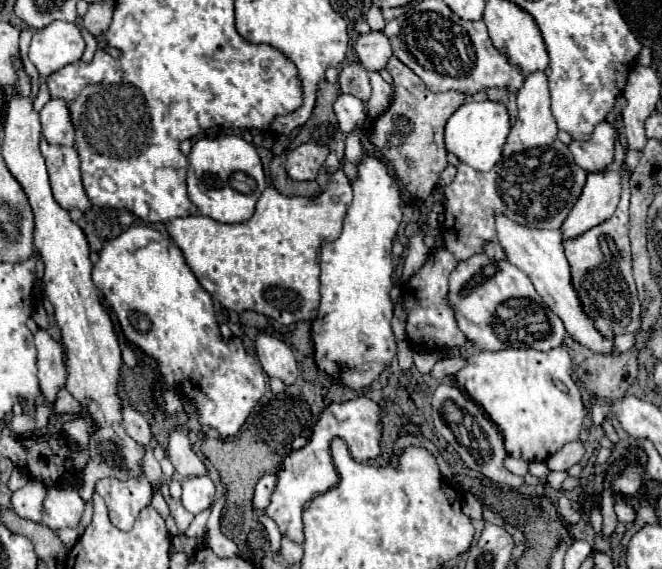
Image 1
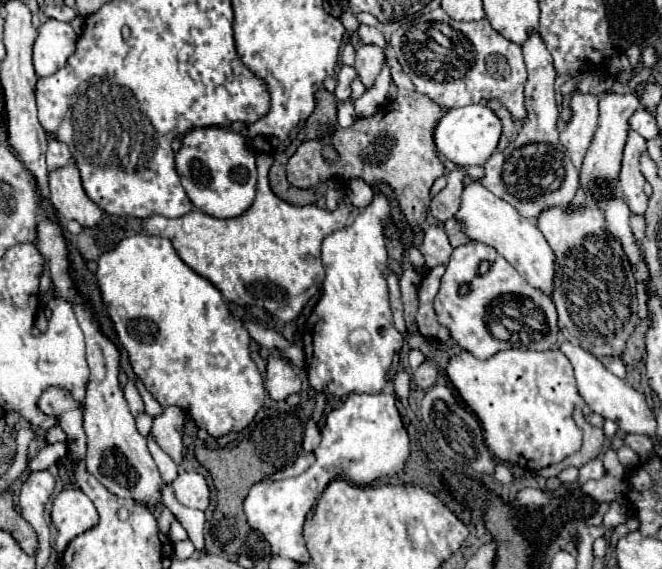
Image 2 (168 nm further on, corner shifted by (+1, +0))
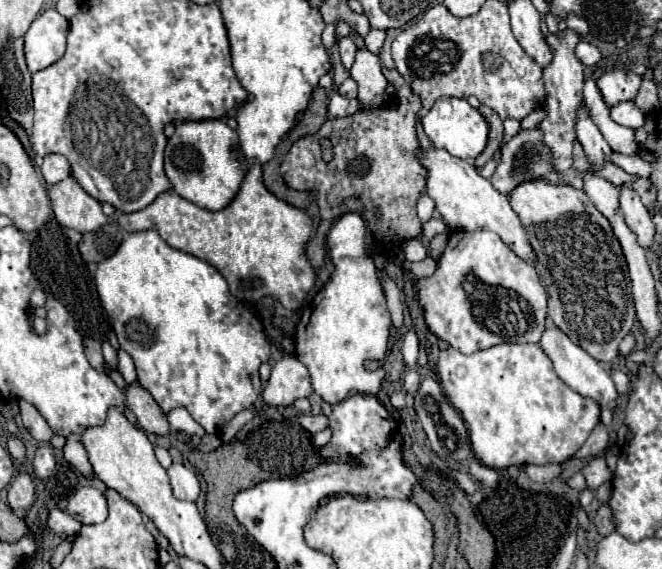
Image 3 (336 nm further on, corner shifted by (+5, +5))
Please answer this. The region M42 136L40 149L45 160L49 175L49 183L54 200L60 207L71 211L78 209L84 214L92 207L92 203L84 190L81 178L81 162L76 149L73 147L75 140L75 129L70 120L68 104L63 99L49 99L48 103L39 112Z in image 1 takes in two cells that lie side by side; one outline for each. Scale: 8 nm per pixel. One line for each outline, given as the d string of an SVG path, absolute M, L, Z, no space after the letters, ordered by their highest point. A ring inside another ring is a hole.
M49 99L39 112L42 136L50 145L71 147L75 129L70 120L68 104L63 99Z
M41 138L40 149L49 175L54 200L60 207L71 211L78 209L84 214L92 203L84 190L81 178L81 162L76 149L50 145Z

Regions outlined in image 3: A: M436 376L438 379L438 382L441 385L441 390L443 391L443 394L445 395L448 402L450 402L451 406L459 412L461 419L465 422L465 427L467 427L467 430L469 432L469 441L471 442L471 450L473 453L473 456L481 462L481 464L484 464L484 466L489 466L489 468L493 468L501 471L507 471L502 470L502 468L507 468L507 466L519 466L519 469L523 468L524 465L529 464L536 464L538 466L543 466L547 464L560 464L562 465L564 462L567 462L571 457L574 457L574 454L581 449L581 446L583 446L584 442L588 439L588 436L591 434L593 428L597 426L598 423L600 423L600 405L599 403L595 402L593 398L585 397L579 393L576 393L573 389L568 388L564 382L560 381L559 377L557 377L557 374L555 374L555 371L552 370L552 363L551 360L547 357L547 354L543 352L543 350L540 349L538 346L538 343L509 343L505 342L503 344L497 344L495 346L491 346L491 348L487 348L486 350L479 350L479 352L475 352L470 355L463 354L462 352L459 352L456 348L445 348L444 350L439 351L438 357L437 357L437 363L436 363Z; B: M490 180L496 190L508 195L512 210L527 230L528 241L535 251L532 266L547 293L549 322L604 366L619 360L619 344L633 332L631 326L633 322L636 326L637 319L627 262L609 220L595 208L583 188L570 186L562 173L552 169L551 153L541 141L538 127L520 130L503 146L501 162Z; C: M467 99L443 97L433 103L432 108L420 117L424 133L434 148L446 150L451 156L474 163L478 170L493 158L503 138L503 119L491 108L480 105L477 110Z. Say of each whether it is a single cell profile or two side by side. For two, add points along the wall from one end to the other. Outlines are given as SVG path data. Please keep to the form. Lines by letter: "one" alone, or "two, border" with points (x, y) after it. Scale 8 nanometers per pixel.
A: one
B: two, border (564, 181), (551, 182), (542, 177), (527, 178), (515, 185), (508, 194)
C: two, border (477, 109), (488, 125), (488, 132), (486, 144), (474, 158), (474, 161)

